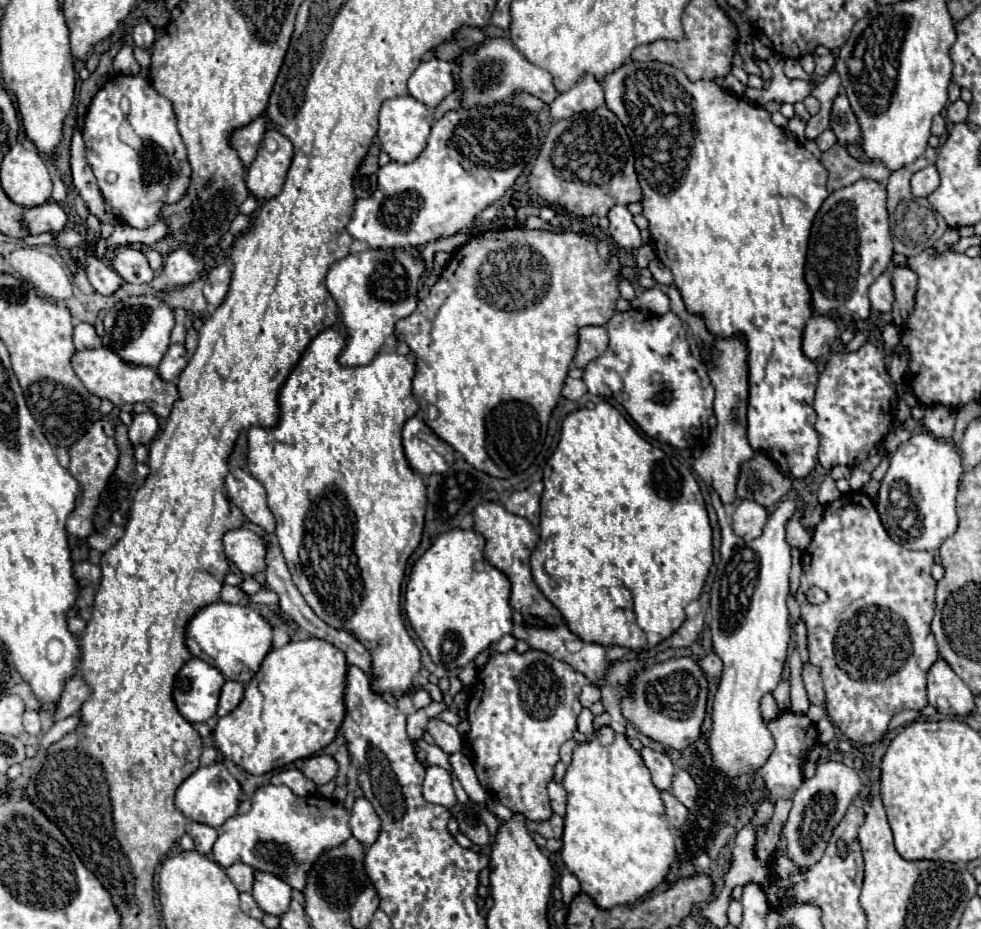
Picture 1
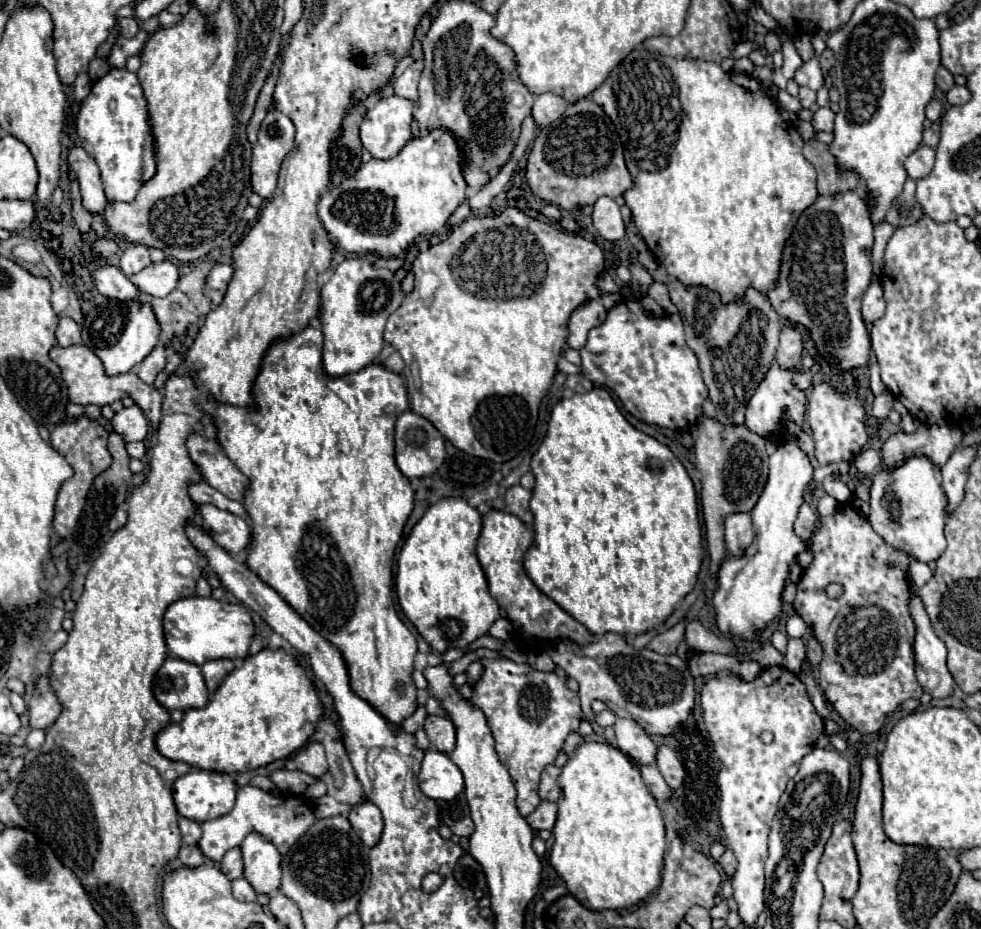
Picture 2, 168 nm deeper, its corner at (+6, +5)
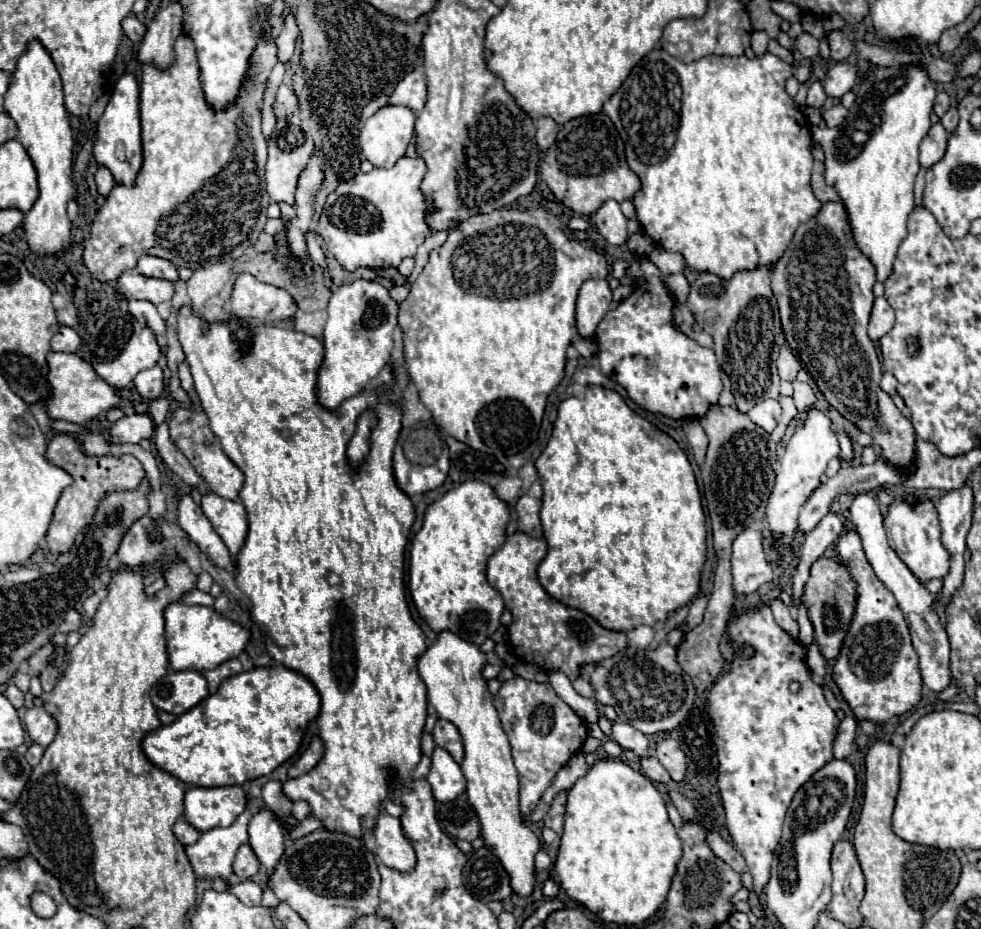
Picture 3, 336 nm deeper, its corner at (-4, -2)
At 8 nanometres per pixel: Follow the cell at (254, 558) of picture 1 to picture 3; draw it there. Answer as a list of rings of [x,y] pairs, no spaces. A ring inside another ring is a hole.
[[[208,493],[202,497],[200,507],[214,531],[226,543],[228,551],[238,555],[238,549],[242,549],[242,537],[246,537],[246,511],[242,509],[242,503]]]

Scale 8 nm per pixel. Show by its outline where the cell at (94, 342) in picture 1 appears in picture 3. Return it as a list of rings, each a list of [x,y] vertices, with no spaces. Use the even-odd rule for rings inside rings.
[[[60,327],[58,333],[52,337],[52,351],[64,351],[74,353],[80,347],[82,339],[72,327]]]

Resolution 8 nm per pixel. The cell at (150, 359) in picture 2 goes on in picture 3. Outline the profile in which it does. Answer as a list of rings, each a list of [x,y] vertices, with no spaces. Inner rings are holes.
[[[160,365],[140,371],[134,379],[134,387],[136,391],[144,397],[144,399],[156,399],[162,395],[164,391],[164,371]]]

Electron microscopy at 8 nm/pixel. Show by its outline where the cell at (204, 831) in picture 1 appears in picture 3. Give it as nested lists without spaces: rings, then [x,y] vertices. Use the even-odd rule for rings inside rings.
[[[180,819],[176,825],[174,825],[174,835],[178,837],[178,841],[182,845],[194,845],[200,837],[200,831],[194,829],[190,823],[186,823],[184,819]]]

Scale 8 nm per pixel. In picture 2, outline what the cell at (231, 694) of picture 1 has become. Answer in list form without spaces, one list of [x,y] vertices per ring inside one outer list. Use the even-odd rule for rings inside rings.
[[[208,660],[202,664],[202,674],[206,680],[206,688],[210,694],[216,692],[216,686],[220,686],[220,682],[226,678],[226,674],[230,674],[236,668],[234,660]]]

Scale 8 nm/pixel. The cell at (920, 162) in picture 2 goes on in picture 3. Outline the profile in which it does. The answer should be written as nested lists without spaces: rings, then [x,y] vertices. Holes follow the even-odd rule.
[[[940,123],[932,125],[924,141],[920,143],[920,165],[924,169],[930,169],[930,165],[936,165],[944,157],[946,141],[948,141],[948,133],[944,131],[944,127]]]

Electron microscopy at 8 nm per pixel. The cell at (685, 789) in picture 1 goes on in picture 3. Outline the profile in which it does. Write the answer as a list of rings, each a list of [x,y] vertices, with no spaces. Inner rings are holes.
[[[662,739],[656,745],[656,757],[662,763],[662,767],[670,773],[670,777],[680,783],[686,777],[686,755],[682,753],[680,744],[674,739]]]

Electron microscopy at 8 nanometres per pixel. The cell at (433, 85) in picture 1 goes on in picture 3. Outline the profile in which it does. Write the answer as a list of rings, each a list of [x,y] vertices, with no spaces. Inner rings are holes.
[[[422,69],[408,73],[398,83],[390,97],[390,105],[404,105],[410,107],[414,113],[422,111],[422,105],[426,105],[426,75],[422,73]]]

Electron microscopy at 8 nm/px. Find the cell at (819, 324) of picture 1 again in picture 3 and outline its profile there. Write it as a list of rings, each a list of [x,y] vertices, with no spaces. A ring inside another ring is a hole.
[[[784,347],[784,349],[780,351],[776,365],[778,365],[780,377],[782,377],[784,381],[790,381],[790,383],[796,379],[796,373],[802,369],[800,359],[794,355],[794,351],[792,351],[790,347]]]

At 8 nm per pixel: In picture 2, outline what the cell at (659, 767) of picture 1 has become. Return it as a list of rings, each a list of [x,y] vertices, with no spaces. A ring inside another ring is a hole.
[[[618,718],[614,722],[614,732],[616,732],[618,748],[626,756],[630,756],[636,764],[654,764],[656,744],[640,728],[640,724],[636,724],[634,720],[628,720],[628,718]]]

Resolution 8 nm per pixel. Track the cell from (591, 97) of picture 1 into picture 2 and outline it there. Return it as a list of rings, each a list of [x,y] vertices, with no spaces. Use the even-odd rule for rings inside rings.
[[[540,94],[540,96],[536,96],[534,108],[532,108],[534,124],[536,124],[538,128],[550,126],[552,122],[558,120],[560,114],[564,114],[566,106],[568,106],[568,104],[566,104],[562,98],[556,98],[554,94]]]

